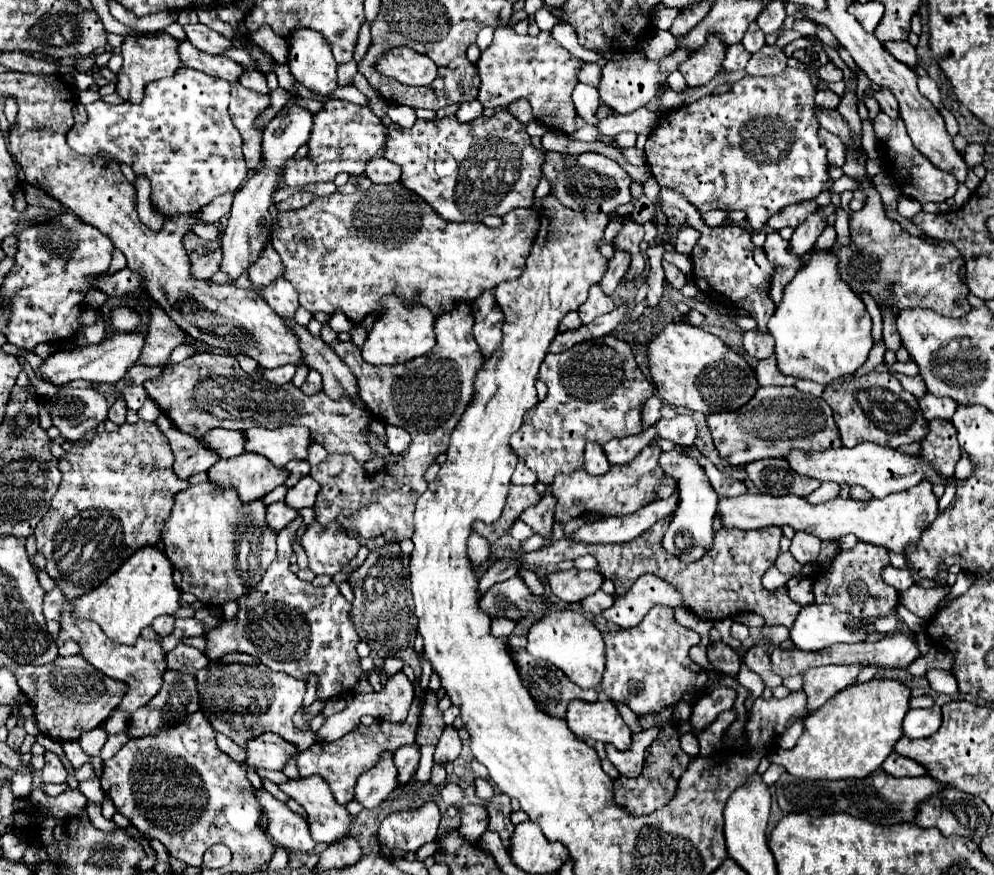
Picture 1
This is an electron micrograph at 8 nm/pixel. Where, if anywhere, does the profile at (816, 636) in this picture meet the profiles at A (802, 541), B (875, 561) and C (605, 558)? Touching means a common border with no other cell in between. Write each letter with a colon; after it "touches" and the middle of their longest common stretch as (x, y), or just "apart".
A: apart
B: touches (840, 610)
C: touches (795, 617)

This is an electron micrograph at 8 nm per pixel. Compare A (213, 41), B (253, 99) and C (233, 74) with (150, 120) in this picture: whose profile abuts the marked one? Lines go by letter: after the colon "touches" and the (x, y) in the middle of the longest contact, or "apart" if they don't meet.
A: apart
B: touches (228, 108)
C: touches (206, 73)

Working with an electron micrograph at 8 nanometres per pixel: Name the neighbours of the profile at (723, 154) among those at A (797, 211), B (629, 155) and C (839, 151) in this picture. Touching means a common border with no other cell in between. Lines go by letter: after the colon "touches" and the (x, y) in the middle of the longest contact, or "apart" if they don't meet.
A: touches (787, 206)
B: touches (645, 156)
C: touches (823, 145)

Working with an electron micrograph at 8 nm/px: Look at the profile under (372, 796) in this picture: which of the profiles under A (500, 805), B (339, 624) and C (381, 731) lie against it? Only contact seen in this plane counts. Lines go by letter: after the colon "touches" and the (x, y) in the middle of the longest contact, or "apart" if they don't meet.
A: apart
B: apart
C: touches (367, 770)

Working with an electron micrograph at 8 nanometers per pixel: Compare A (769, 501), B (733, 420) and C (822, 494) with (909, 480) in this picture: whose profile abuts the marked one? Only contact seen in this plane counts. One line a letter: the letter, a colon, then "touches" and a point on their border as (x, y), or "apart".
A: touches (904, 490)
B: touches (813, 450)
C: touches (834, 482)

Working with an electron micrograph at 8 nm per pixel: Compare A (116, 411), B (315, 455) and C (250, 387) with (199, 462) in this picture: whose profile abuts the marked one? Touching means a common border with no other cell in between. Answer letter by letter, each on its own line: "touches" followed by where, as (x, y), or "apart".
A: apart
B: apart
C: touches (177, 427)

